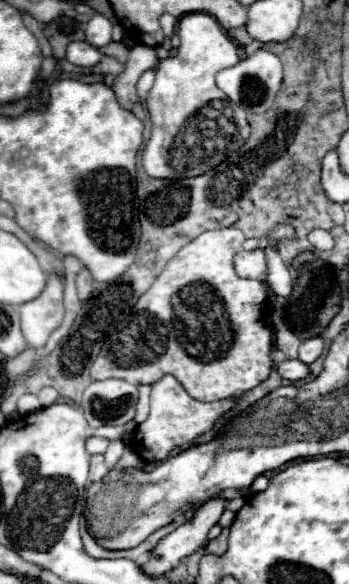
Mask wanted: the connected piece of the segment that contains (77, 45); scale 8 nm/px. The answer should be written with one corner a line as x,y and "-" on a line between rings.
73,41
67,45
67,53
65,53
65,59
73,65
79,65
79,67
93,67
99,63
101,59
101,51
97,51
95,47
89,47
85,41

